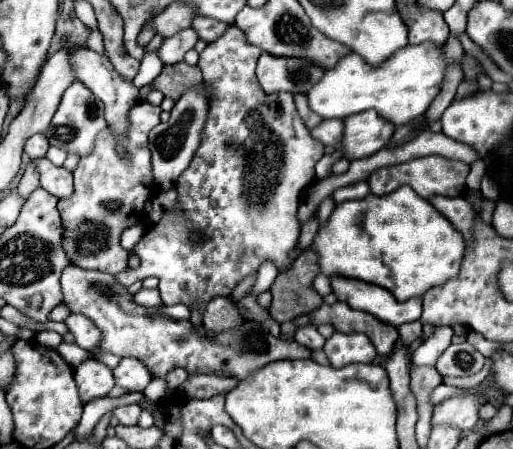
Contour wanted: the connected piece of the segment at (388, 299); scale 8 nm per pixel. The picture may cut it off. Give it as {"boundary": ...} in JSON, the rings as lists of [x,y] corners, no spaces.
{"boundary":[[[333,277],[333,293],[339,301],[351,305],[353,309],[367,311],[379,321],[389,323],[393,327],[413,323],[421,317],[421,297],[413,297],[411,301],[399,303],[393,293],[379,285]]]}

